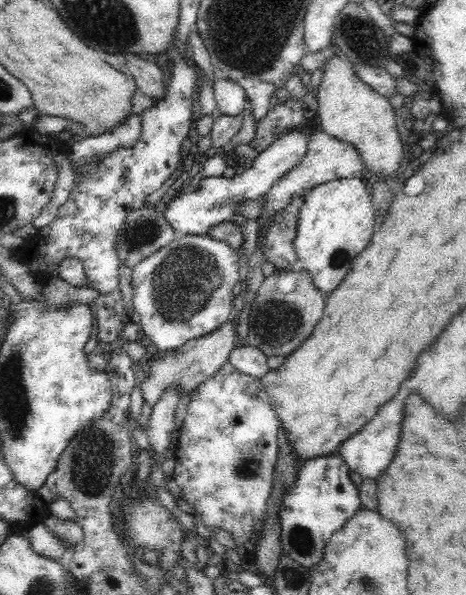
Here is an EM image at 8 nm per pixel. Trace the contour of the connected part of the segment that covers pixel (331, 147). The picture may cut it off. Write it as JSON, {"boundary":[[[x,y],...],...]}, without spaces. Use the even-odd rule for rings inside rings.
{"boundary":[[[317,129],[309,138],[306,154],[301,162],[298,163],[298,166],[289,170],[280,180],[277,180],[265,194],[265,205],[263,209],[269,216],[272,216],[280,208],[288,206],[288,202],[292,198],[302,197],[306,189],[314,188],[316,184],[324,184],[326,181],[340,178],[363,179],[364,172],[366,172],[366,167],[363,158],[354,145],[348,142],[342,142],[326,134],[324,131]]]}

